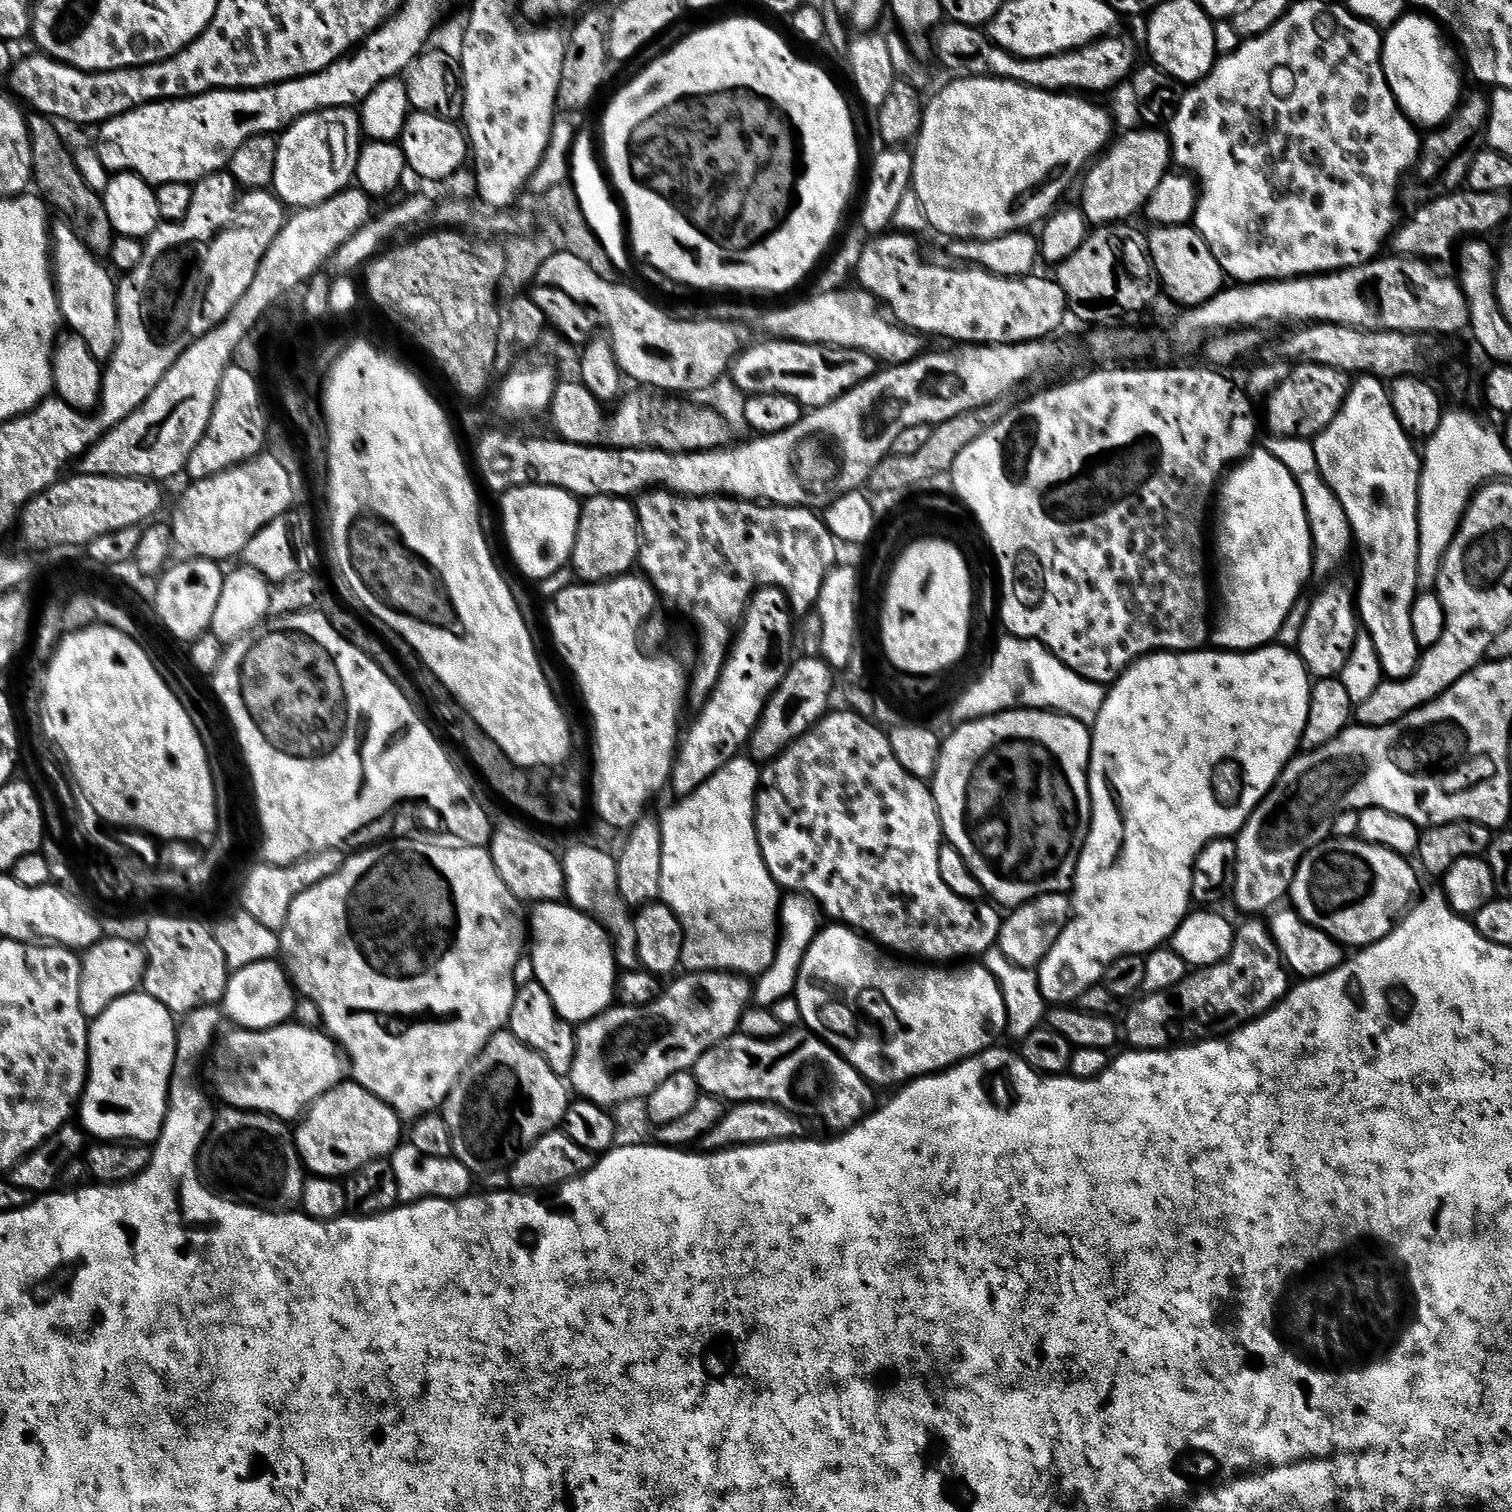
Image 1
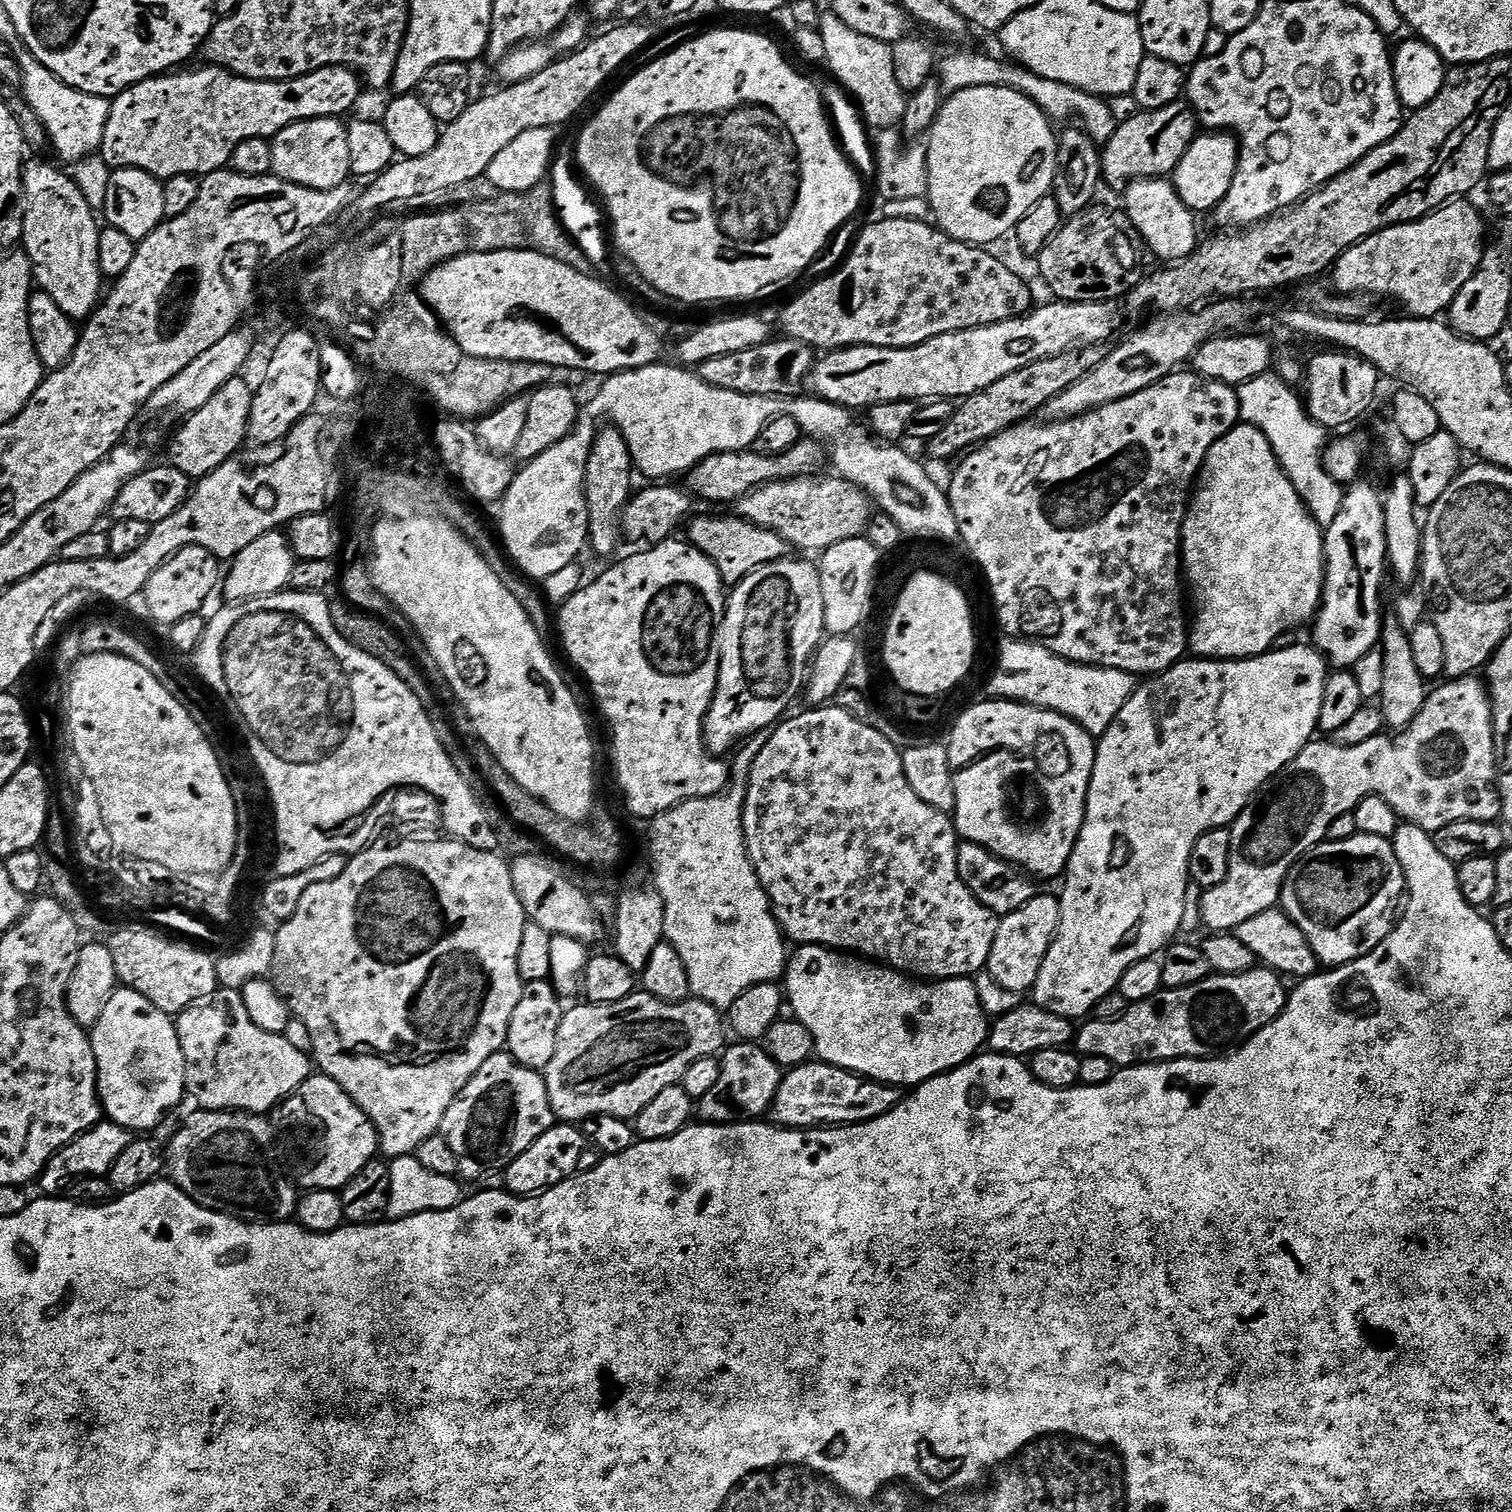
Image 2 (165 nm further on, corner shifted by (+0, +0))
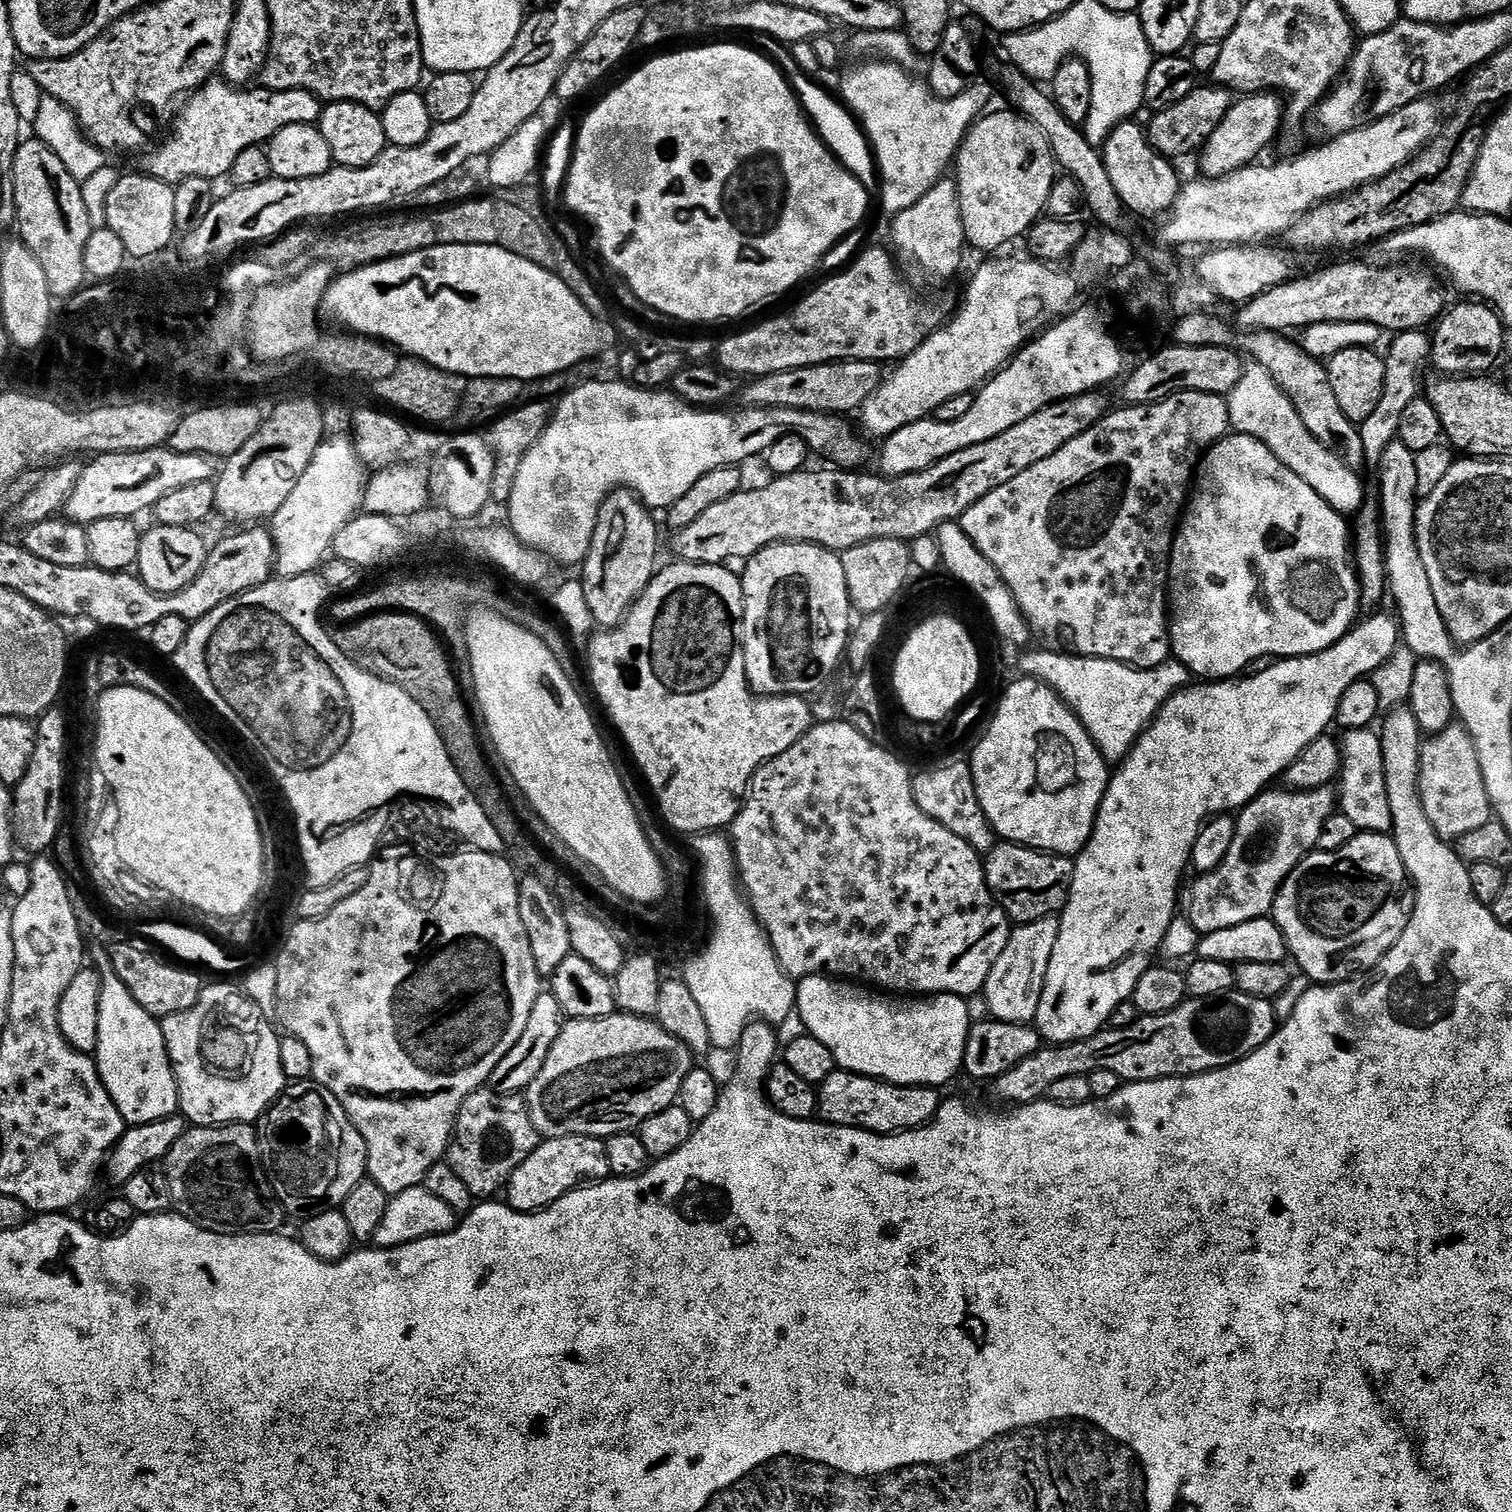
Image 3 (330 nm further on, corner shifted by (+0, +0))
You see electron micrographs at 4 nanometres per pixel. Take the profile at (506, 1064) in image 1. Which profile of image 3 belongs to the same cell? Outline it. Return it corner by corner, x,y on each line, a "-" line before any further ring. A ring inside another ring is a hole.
485,1086
470,1093
460,1107
460,1112
456,1116
456,1126
452,1130
452,1139
448,1142
446,1162
466,1182
466,1187
470,1189
470,1194
474,1198
492,1198
496,1191
503,1189
508,1180
534,1154
534,1150
539,1146
542,1137
540,1131
530,1122
530,1114
525,1097
520,1094
509,1094
506,1092
494,1092

